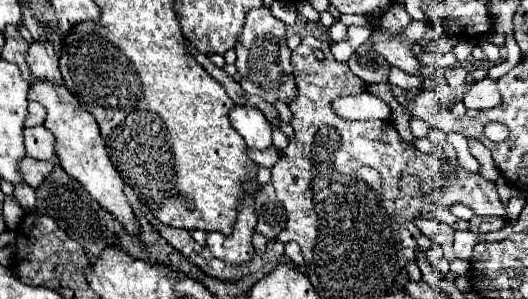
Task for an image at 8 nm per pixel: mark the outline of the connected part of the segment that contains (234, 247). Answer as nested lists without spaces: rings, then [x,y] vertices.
[[[246,199],[242,203],[238,215],[244,215],[244,217],[236,221],[234,233],[230,237],[220,235],[218,231],[208,231],[208,239],[206,239],[208,251],[216,259],[222,259],[224,263],[230,263],[230,265],[242,265],[254,257],[252,235],[256,227],[256,215],[252,211],[252,199]]]

